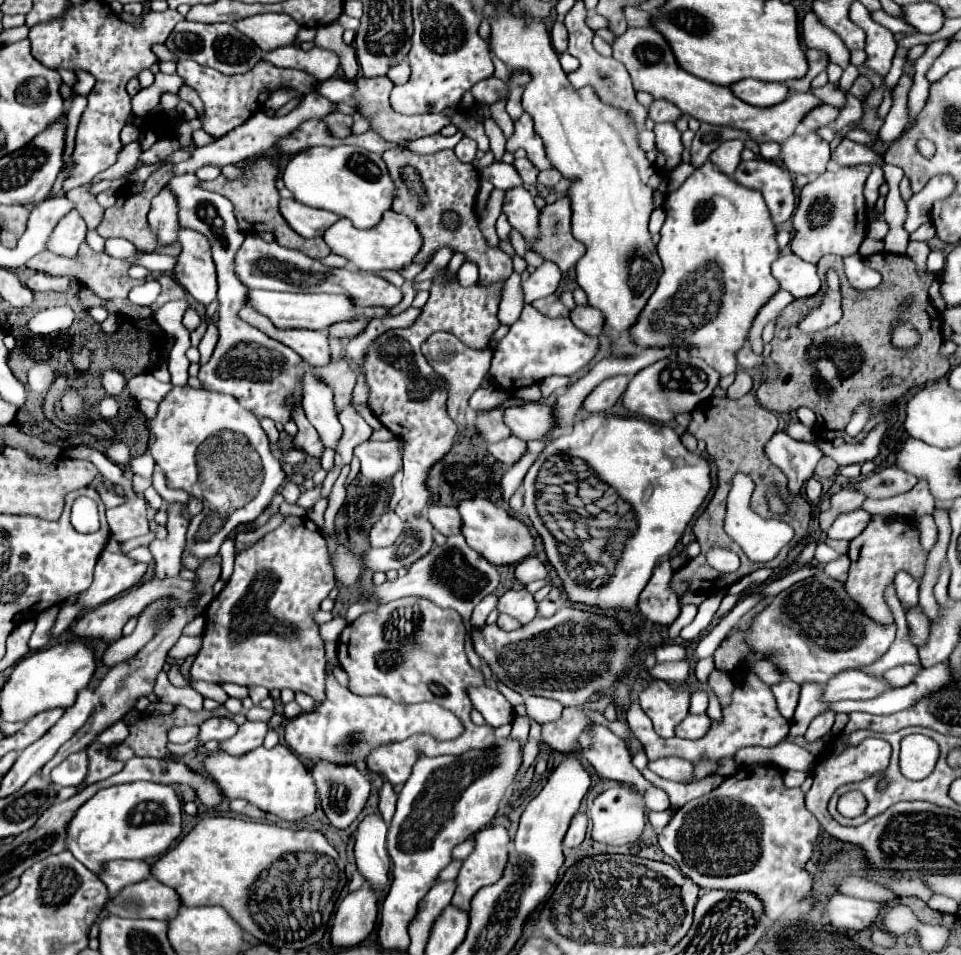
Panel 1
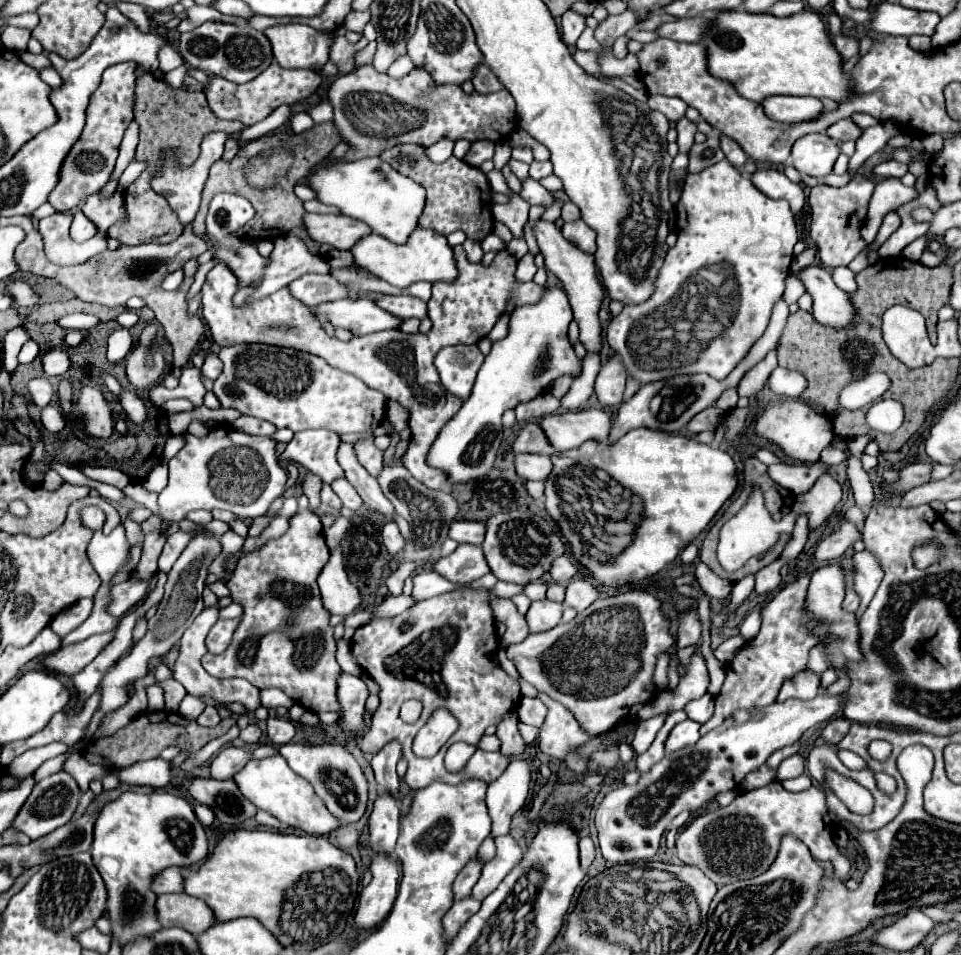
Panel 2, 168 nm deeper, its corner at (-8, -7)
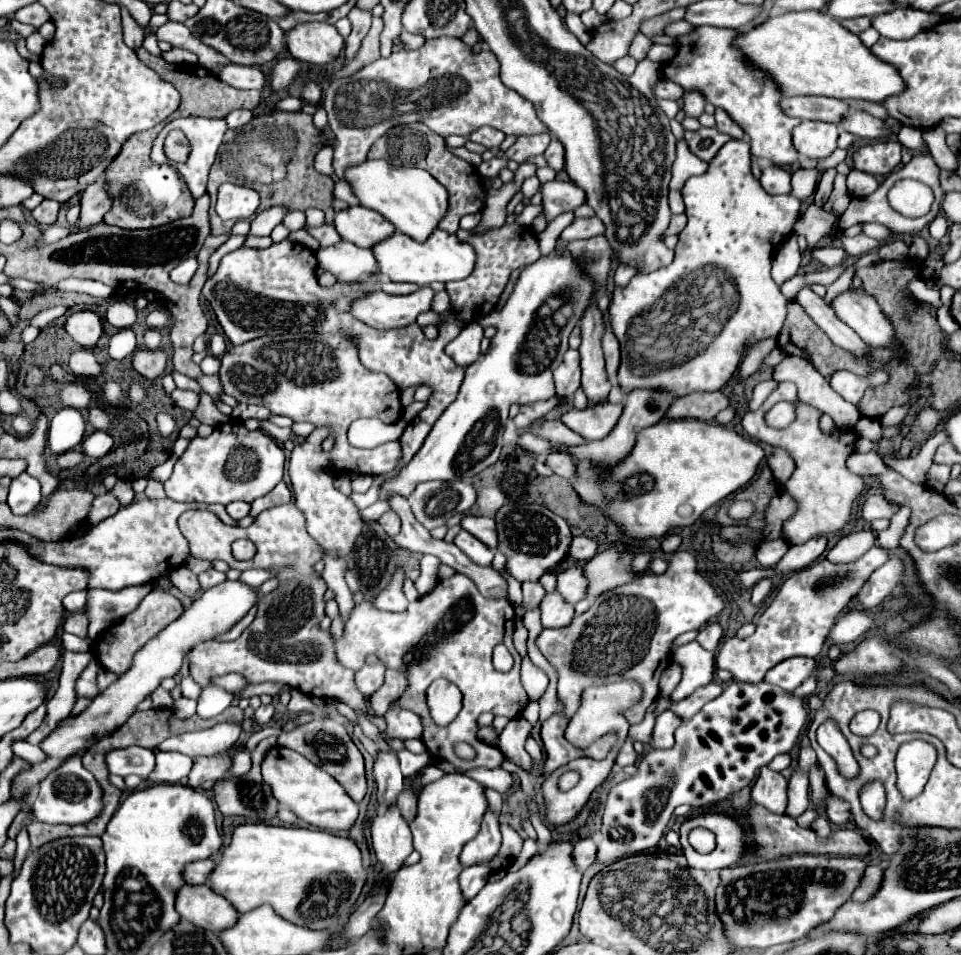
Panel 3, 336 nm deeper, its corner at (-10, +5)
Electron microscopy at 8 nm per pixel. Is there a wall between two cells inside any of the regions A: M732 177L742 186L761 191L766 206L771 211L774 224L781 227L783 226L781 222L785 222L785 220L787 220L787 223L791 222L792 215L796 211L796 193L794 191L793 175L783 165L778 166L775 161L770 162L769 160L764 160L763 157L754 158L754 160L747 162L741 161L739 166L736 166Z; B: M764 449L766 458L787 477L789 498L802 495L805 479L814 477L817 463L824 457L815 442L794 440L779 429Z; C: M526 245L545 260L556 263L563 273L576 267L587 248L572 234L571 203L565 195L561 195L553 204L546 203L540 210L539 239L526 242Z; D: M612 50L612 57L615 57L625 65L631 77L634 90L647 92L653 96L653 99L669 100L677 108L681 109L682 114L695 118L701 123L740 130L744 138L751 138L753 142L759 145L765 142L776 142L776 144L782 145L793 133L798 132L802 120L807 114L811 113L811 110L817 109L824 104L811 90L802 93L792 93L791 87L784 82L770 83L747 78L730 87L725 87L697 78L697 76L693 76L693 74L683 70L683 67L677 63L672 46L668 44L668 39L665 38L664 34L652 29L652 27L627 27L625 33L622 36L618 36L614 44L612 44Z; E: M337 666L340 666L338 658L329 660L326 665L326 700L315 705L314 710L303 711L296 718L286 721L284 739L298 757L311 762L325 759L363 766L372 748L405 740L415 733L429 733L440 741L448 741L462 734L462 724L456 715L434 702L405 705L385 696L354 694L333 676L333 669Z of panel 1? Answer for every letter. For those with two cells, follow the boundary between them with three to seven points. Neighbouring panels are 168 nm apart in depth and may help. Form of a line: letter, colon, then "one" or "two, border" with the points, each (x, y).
A: one
B: one
C: one
D: two, border (730, 87), (738, 97), (752, 105), (758, 106), (775, 105), (792, 93)
E: one

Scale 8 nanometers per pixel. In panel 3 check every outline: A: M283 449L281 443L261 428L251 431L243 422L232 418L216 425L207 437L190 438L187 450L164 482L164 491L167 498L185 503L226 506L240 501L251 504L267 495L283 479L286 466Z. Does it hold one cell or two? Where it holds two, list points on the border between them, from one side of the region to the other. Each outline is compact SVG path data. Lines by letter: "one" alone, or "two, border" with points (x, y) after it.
A: one

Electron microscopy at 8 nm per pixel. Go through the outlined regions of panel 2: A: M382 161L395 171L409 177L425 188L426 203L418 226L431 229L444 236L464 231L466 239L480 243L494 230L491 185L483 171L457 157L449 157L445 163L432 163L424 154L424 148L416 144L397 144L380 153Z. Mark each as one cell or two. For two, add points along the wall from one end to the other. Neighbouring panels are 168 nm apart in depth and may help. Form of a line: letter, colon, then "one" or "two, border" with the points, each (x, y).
A: one

